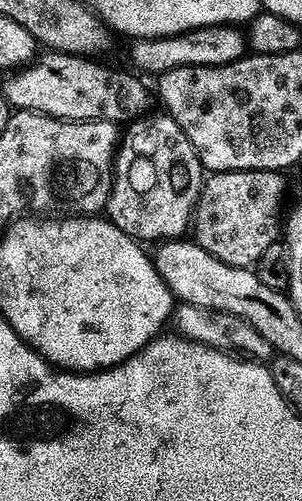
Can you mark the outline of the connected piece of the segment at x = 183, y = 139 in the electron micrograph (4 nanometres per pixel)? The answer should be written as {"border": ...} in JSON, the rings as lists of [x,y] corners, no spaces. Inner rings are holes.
{"border":[[[184,131],[177,132],[173,144],[181,144],[177,148],[177,158],[185,158],[185,164],[173,170],[173,176],[165,174],[165,170],[161,170],[157,164],[147,164],[145,150],[139,150],[139,156],[130,160],[129,168],[117,168],[117,177],[111,187],[111,198],[107,202],[105,214],[113,225],[121,228],[121,232],[140,244],[164,244],[186,239],[199,209],[199,196],[205,185],[203,164]]]}

